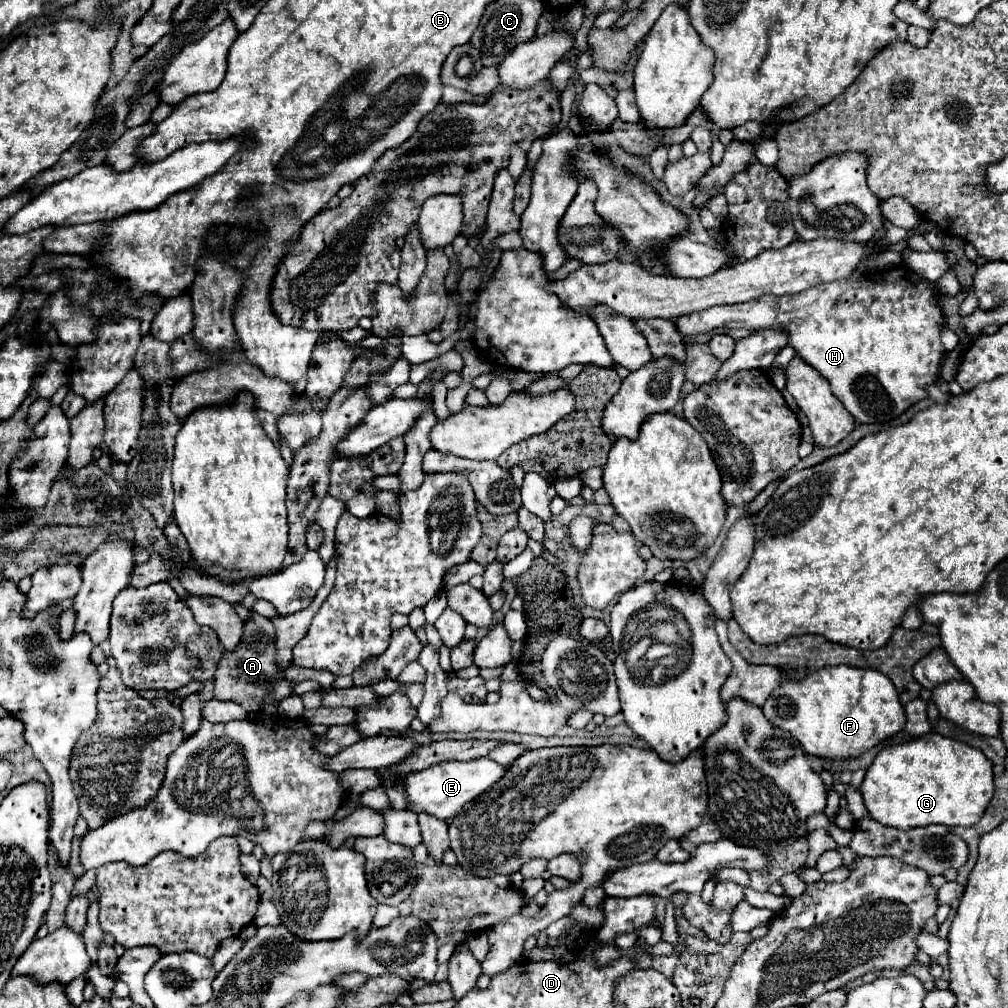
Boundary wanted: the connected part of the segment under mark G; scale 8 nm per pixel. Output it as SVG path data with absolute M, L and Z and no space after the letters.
M929 732L911 742L883 748L869 766L859 792L863 796L863 804L869 816L881 822L883 826L891 826L897 830L911 830L929 824L943 824L949 828L975 826L985 814L985 808L993 796L993 764L985 758L981 750L957 742L953 738Z

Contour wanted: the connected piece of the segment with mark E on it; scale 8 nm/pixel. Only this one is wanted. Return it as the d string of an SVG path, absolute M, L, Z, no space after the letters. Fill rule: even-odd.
M477 758L469 762L439 762L425 770L411 772L403 778L407 808L415 814L423 812L439 820L451 820L467 802L493 786L493 782L497 782L501 774L505 774L505 768L509 766L501 766L489 758Z

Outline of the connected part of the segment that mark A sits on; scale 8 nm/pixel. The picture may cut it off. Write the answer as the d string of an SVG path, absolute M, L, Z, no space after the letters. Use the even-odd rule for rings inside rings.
M251 614L251 620L245 622L243 642L233 652L225 652L215 674L215 698L221 702L237 702L251 712L259 712L265 704L281 702L291 694L293 684L287 682L281 674L281 668L275 664L275 630L269 618Z

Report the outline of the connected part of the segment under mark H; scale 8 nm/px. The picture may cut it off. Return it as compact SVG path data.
M891 268L877 276L853 272L853 276L845 280L813 286L797 294L783 294L779 298L773 294L763 294L741 304L713 306L685 314L675 318L675 328L683 336L695 336L717 328L759 330L765 326L781 326L783 330L789 330L789 344L797 348L799 356L831 384L831 392L859 424L883 424L895 420L909 406L927 398L925 386L937 382L939 378L939 364L945 352L941 344L945 320L939 300L933 294L935 292L929 282L919 280L919 276L905 272L903 268Z

